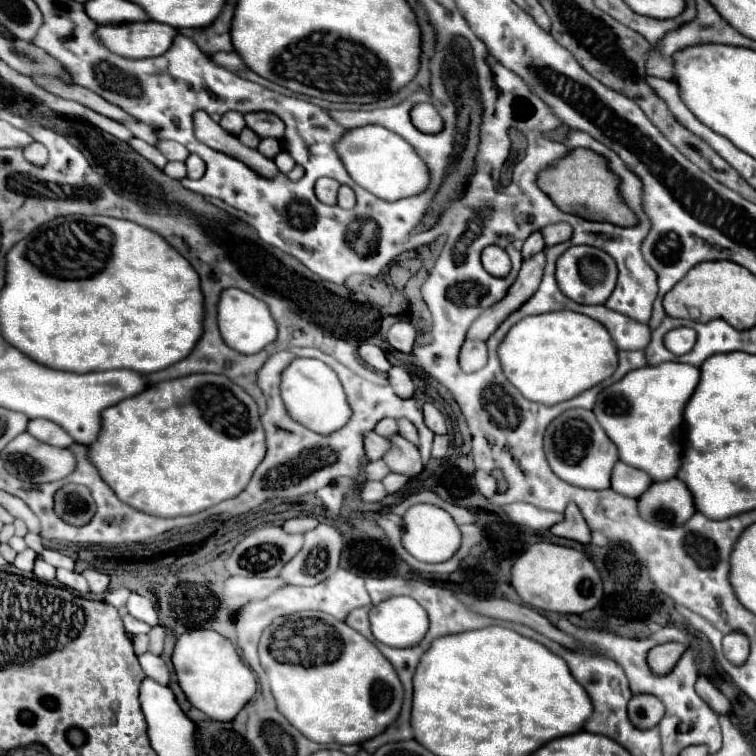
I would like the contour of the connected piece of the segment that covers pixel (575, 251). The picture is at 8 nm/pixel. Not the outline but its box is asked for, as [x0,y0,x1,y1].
[557,246,617,304]

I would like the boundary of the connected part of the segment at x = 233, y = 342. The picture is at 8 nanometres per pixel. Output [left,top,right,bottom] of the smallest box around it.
[217,288,277,354]

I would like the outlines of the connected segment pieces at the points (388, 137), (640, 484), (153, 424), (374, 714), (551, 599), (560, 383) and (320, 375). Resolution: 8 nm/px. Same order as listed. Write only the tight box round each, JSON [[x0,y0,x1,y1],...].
[[337,126,431,200],[611,462,653,498],[89,374,265,518],[259,612,405,744],[511,542,603,614],[499,310,617,404],[281,358,353,436]]

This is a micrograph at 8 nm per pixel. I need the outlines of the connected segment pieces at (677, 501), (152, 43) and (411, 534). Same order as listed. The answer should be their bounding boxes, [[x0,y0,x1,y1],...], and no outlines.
[[639,478,697,526],[97,22,177,58],[403,504,461,562]]

